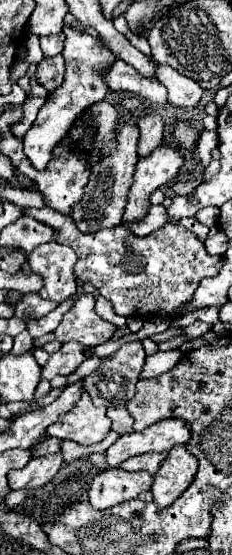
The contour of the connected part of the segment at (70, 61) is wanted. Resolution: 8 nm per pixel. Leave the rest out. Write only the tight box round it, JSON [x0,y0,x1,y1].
[24,28,116,170]

